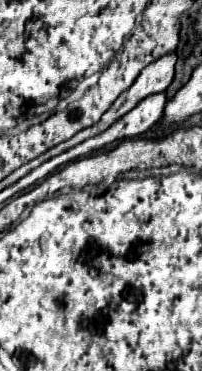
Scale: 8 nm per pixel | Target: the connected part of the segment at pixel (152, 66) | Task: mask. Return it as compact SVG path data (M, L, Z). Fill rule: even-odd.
M175 51L159 57L153 63L149 63L143 69L143 73L139 73L137 81L119 99L115 99L115 103L111 105L111 109L107 109L107 113L99 119L99 123L95 123L91 129L83 129L83 133L77 133L75 137L71 137L71 141L63 141L63 145L55 145L55 149L49 149L47 153L39 155L35 159L35 163L39 165L39 161L47 161L47 159L71 149L73 145L77 145L77 143L81 143L81 141L105 131L113 121L117 121L127 111L131 111L141 99L145 99L147 95L165 91L171 85L173 77L175 77L175 63L177 63L177 53Z

